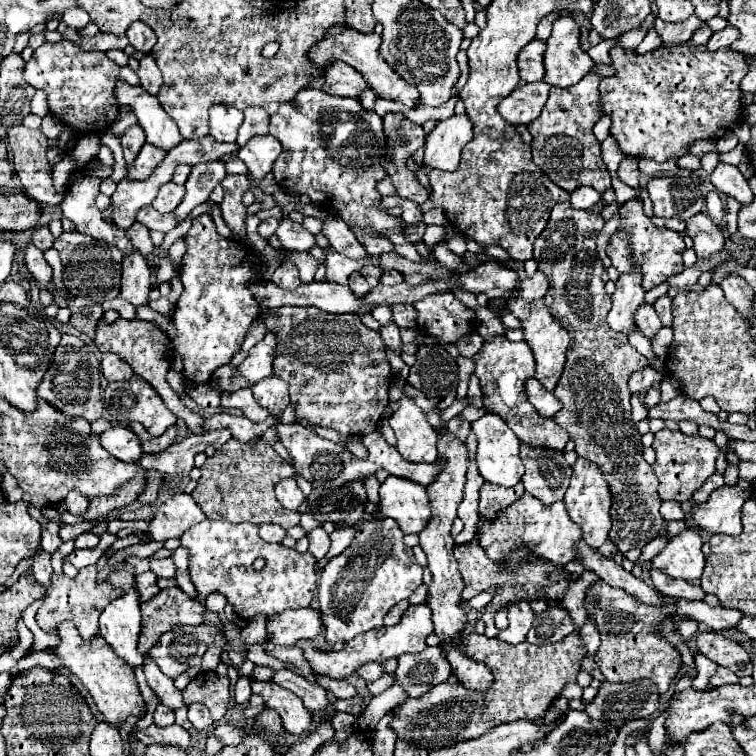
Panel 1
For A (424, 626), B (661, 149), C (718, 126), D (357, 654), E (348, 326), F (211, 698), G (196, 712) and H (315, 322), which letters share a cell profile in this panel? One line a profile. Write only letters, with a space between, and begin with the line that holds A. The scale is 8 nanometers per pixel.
A D
B C
E H
F
G

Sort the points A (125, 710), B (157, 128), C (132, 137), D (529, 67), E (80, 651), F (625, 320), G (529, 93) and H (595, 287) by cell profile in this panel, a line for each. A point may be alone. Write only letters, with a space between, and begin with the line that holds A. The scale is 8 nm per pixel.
A E
B
C
D
F
G
H

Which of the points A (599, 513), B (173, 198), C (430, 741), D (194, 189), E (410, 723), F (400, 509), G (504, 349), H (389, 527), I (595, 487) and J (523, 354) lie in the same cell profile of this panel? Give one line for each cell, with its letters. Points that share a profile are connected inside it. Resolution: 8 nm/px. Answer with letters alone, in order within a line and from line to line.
A I
B
C E
D
F
G J
H

